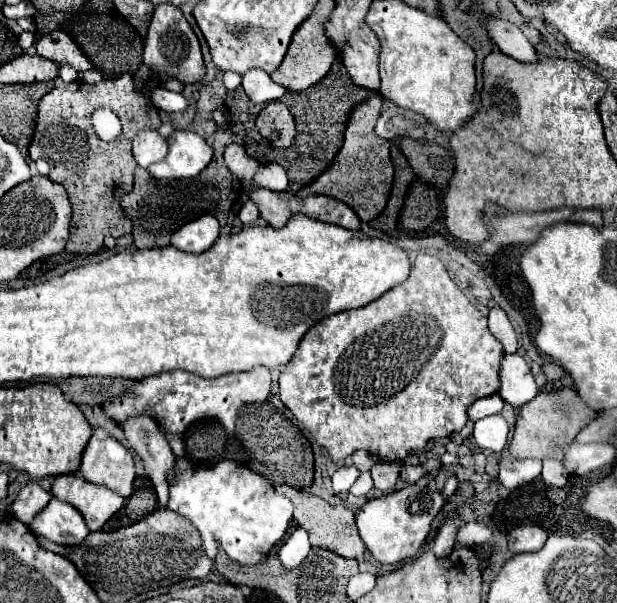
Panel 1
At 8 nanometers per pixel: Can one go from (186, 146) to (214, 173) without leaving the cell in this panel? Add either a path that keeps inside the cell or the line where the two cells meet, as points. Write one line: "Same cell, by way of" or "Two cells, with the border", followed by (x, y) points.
Two cells, with the border (148, 169), (152, 177), (159, 180), (184, 180), (197, 177), (210, 164), (213, 154), (213, 149), (208, 145), (207, 140)

